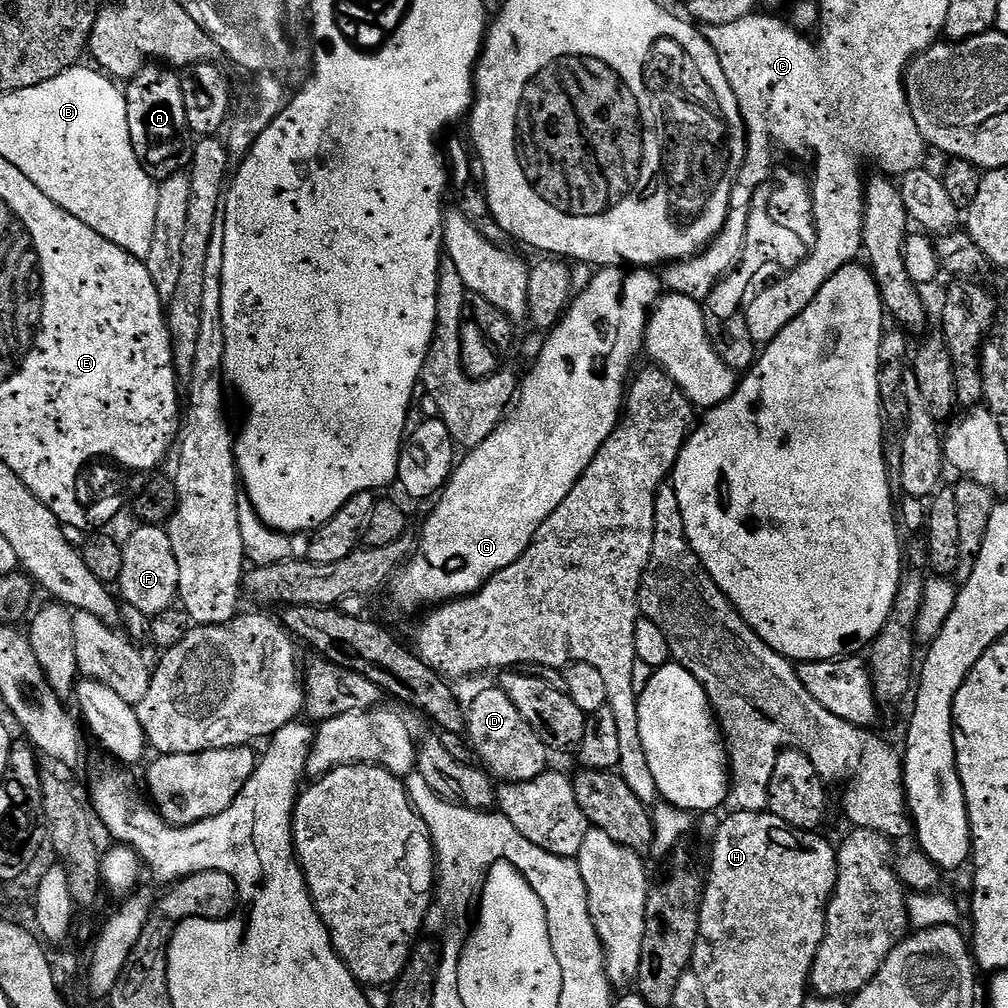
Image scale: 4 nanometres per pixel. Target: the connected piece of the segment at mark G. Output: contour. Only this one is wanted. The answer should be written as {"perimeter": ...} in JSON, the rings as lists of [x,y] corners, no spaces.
{"perimeter":[[[604,266],[597,272],[600,273],[581,292],[579,289],[575,293],[574,299],[568,305],[568,311],[561,316],[555,328],[545,335],[542,354],[535,357],[533,364],[536,365],[529,370],[528,377],[525,380],[523,377],[522,383],[518,388],[518,399],[515,401],[514,407],[479,446],[471,449],[465,455],[468,456],[465,460],[463,457],[453,467],[447,484],[444,485],[438,499],[435,501],[435,503],[437,502],[436,509],[429,514],[428,521],[425,522],[424,529],[420,532],[420,544],[418,540],[412,555],[408,557],[406,563],[397,571],[391,581],[392,600],[398,607],[405,608],[406,611],[410,612],[414,608],[426,604],[428,604],[427,606],[439,606],[449,600],[470,596],[472,593],[478,592],[480,587],[491,576],[506,570],[506,566],[516,564],[518,558],[522,558],[522,554],[538,534],[542,522],[546,522],[546,518],[550,518],[550,514],[554,514],[554,510],[558,510],[558,506],[562,506],[566,494],[570,494],[570,490],[578,482],[578,478],[582,478],[586,466],[590,466],[590,462],[596,457],[598,450],[603,448],[604,443],[608,441],[610,434],[619,424],[626,403],[626,385],[634,372],[632,363],[635,362],[636,355],[639,352],[641,355],[644,348],[644,332],[648,329],[650,310],[656,307],[656,302],[662,295],[662,280],[657,273],[656,276],[652,273],[655,271],[649,270],[644,266],[632,266],[629,268],[624,266]]]}

